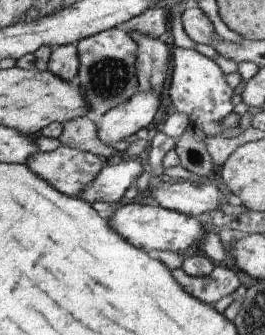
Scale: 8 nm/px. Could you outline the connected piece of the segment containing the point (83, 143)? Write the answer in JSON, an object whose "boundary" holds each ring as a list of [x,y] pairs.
{"boundary":[[[87,116],[70,119],[63,124],[60,137],[61,145],[75,147],[99,157],[114,157],[118,150],[106,145],[97,134],[97,127]]]}

